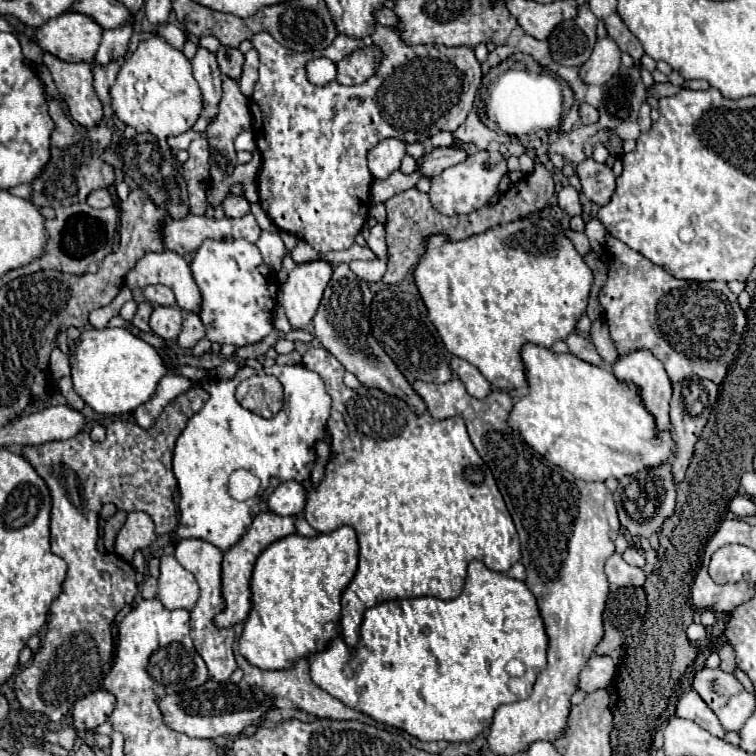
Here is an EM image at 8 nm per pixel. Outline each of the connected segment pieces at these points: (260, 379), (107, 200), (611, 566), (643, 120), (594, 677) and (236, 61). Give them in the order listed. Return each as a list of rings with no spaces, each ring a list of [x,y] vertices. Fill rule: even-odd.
[[[257,373],[239,383],[237,401],[241,403],[241,407],[245,407],[245,409],[249,407],[253,413],[269,419],[269,417],[277,415],[277,411],[281,411],[281,407],[283,407],[283,387],[279,381],[275,381],[275,377]],[[273,391],[275,391],[275,397],[273,397]],[[269,393],[271,393],[271,397],[269,397]]]
[[[99,189],[99,191],[93,191],[87,197],[87,203],[91,207],[111,207],[113,205],[113,199],[111,199],[111,195],[109,195],[107,189]]]
[[[613,553],[607,559],[607,563],[605,563],[605,575],[607,575],[609,583],[615,585],[615,587],[625,587],[625,585],[643,587],[643,583],[645,583],[643,569],[625,563],[619,553]]]
[[[644,102],[640,108],[638,122],[640,124],[641,133],[647,133],[645,129],[651,127],[651,107],[648,103]]]
[[[593,655],[579,677],[579,687],[587,693],[607,687],[615,675],[615,661],[609,655]]]
[[[221,45],[217,49],[217,63],[221,73],[225,73],[231,79],[239,79],[241,71],[243,71],[243,63],[245,63],[245,55],[239,49],[233,47],[225,47]]]

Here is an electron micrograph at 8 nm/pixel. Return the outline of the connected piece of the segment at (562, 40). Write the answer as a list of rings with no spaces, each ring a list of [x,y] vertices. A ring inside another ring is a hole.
[[[579,5],[579,15],[571,25],[559,25],[549,37],[549,49],[553,59],[567,67],[581,67],[597,41],[595,35],[597,17],[589,11],[589,5]]]

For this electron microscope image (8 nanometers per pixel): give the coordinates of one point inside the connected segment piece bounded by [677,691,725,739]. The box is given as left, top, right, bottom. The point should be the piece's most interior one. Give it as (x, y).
(691, 706)

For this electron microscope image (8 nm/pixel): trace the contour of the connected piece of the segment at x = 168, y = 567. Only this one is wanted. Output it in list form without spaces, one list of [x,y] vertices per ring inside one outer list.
[[[173,555],[161,557],[161,577],[157,597],[165,609],[187,609],[187,611],[191,611],[199,599],[199,587],[195,577],[187,569],[183,569]]]

